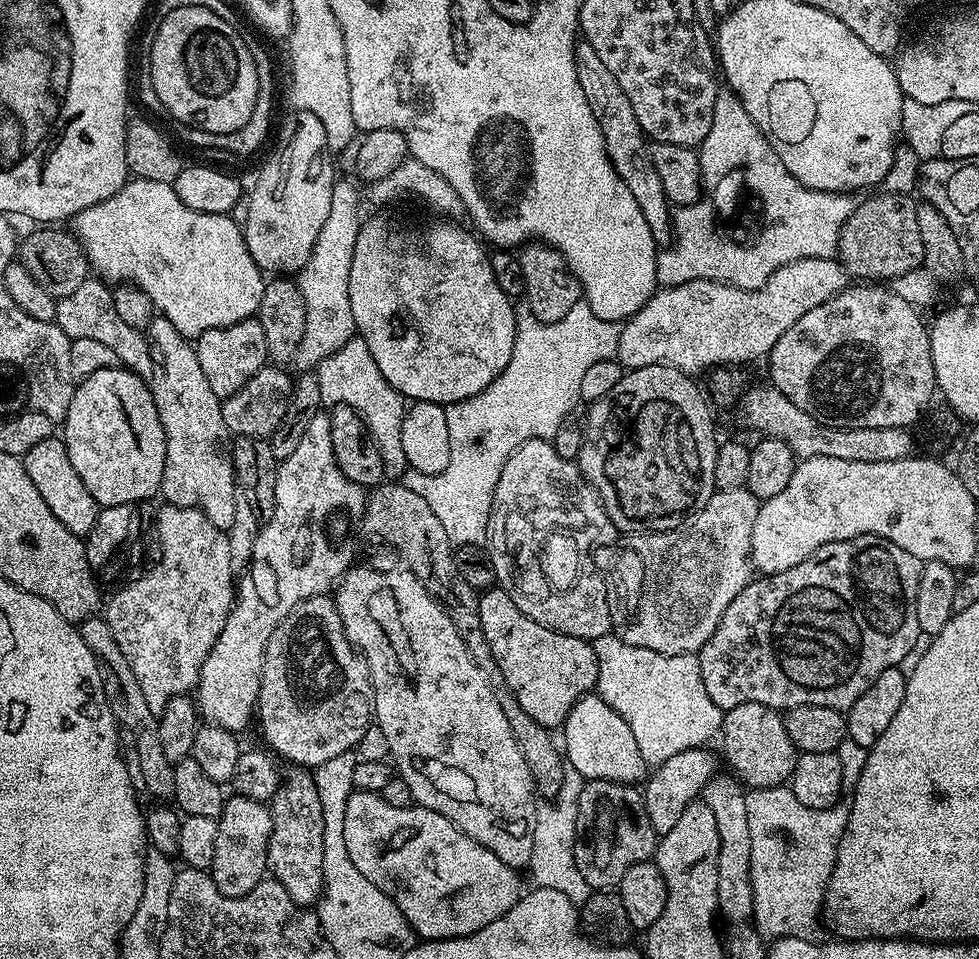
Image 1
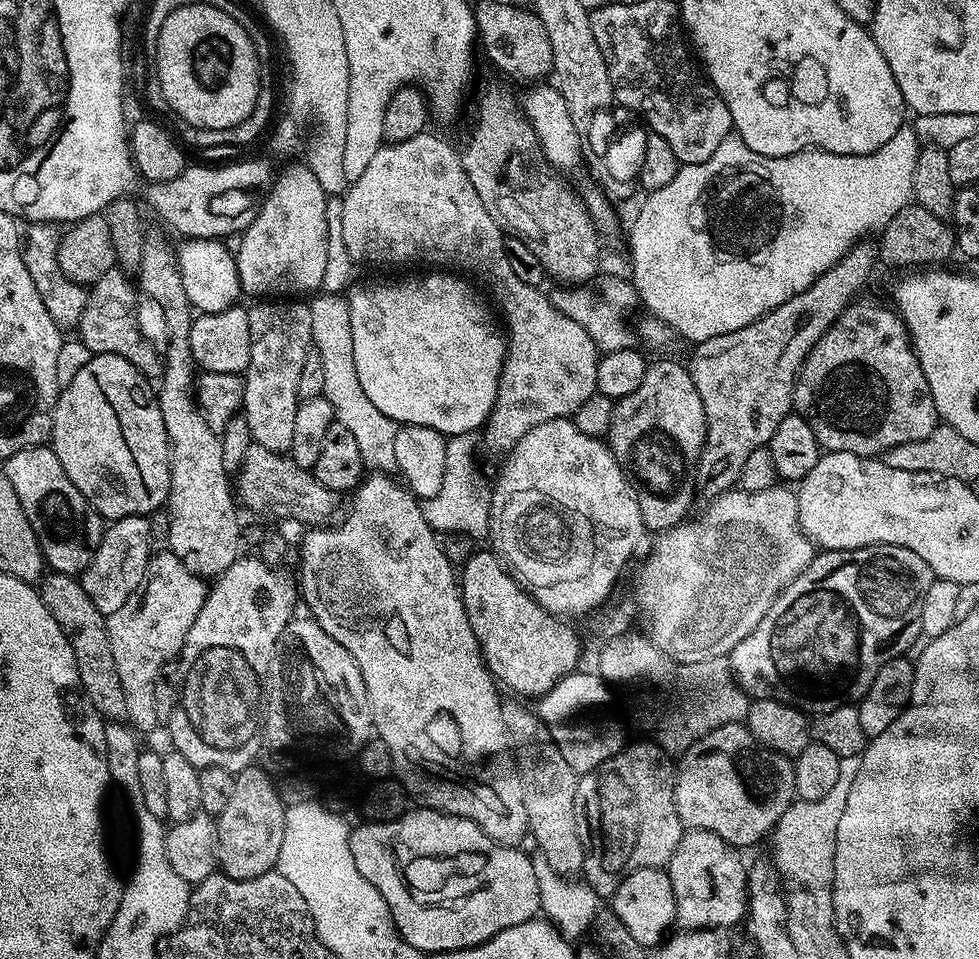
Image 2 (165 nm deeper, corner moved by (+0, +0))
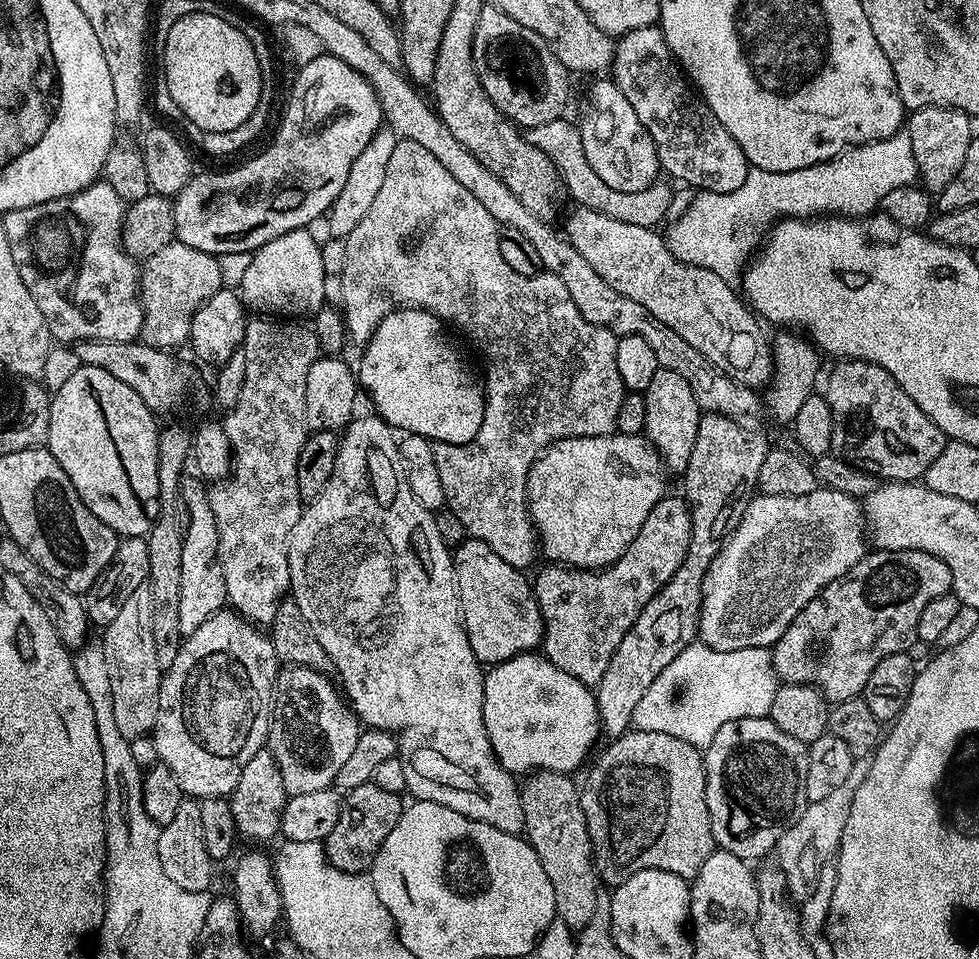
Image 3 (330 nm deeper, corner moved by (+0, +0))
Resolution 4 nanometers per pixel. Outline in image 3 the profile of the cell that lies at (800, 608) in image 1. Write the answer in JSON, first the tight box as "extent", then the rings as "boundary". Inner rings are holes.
{"extent":[770,550,952,702],"boundary":[[[883,550],[869,551],[845,576],[827,584],[825,588],[798,613],[794,618],[794,622],[790,622],[790,626],[784,631],[782,638],[778,638],[778,642],[772,645],[770,649],[772,653],[772,669],[776,671],[777,677],[779,677],[783,683],[805,684],[811,688],[816,688],[820,691],[820,695],[829,702],[855,700],[863,693],[866,682],[870,678],[870,673],[874,671],[874,666],[878,666],[878,662],[882,662],[882,658],[890,658],[890,654],[907,652],[908,647],[917,640],[916,631],[918,630],[918,618],[922,614],[922,609],[926,607],[929,602],[934,602],[934,598],[949,595],[951,590],[952,575],[950,574],[950,566],[946,566],[946,562],[942,558],[934,558],[934,554],[926,554],[918,550],[898,550],[897,552],[885,552]]]}

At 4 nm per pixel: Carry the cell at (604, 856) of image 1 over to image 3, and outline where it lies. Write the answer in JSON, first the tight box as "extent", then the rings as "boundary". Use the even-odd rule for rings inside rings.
{"extent":[579,728,714,886],"boundary":[[[641,728],[629,730],[623,736],[615,737],[612,744],[596,760],[596,765],[588,772],[584,784],[579,789],[581,808],[584,811],[586,826],[588,827],[589,842],[591,844],[591,859],[594,872],[601,881],[608,886],[620,884],[626,878],[638,874],[638,870],[666,870],[670,874],[678,874],[683,880],[691,881],[698,874],[702,862],[714,851],[714,841],[710,830],[709,814],[706,810],[704,790],[706,780],[704,778],[704,757],[701,749],[695,748],[690,742],[682,742],[682,738],[674,738],[674,734],[658,734],[654,730],[642,730]]]}

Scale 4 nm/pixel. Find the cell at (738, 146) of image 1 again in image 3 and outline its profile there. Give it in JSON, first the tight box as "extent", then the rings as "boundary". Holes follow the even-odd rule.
{"extent":[666,130,917,282],"boundary":[[[904,130],[895,132],[885,140],[858,144],[855,148],[849,148],[825,163],[806,166],[802,170],[775,172],[749,167],[746,182],[742,182],[738,190],[729,192],[700,190],[693,195],[696,197],[689,202],[688,209],[669,226],[668,232],[666,231],[668,249],[684,264],[714,270],[718,278],[732,282],[735,281],[735,276],[737,279],[743,273],[749,257],[761,247],[771,225],[785,218],[819,218],[825,214],[861,218],[860,216],[866,215],[867,212],[876,212],[886,194],[898,187],[915,185],[917,180],[914,146],[910,146],[910,138]]]}

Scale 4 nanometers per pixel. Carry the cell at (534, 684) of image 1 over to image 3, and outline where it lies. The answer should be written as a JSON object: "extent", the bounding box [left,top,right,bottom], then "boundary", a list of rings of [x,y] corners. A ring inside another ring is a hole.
{"extent":[454,538,544,665],"boundary":[[[471,538],[454,549],[454,563],[466,634],[481,665],[501,664],[503,660],[541,647],[544,619],[533,585],[521,569],[510,566],[510,562],[502,562],[486,542]]]}

